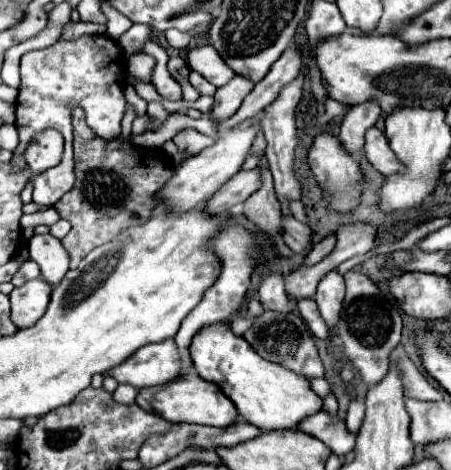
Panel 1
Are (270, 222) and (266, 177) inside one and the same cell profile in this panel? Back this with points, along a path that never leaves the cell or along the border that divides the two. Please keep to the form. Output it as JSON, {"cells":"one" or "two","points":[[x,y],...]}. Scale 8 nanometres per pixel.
{"cells":"one","points":[[263,200]]}

